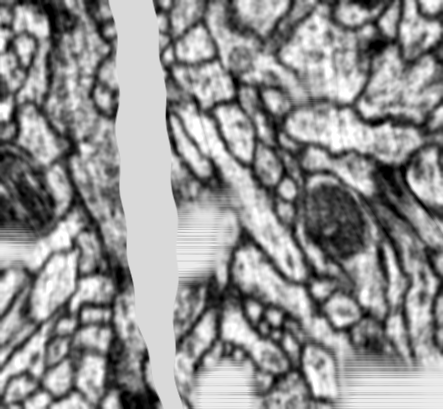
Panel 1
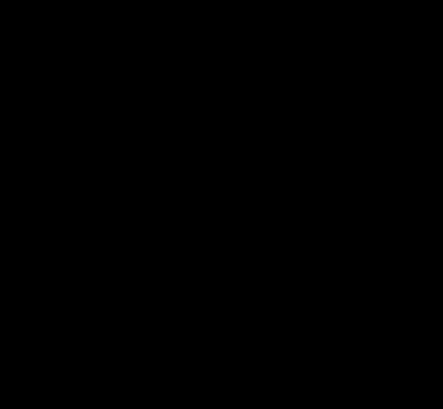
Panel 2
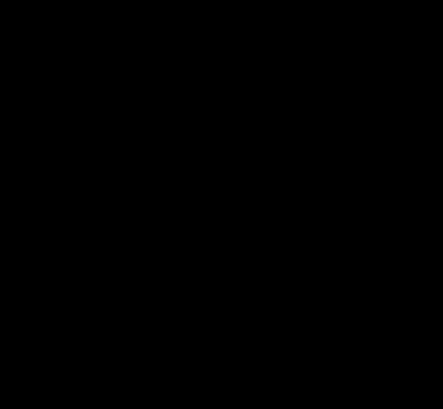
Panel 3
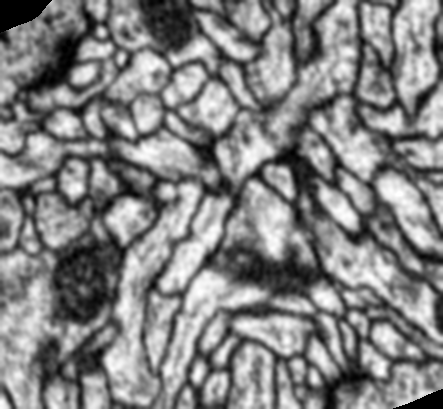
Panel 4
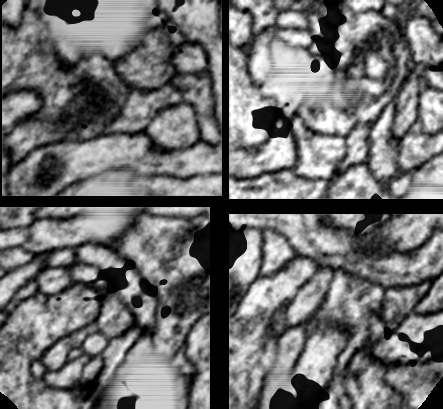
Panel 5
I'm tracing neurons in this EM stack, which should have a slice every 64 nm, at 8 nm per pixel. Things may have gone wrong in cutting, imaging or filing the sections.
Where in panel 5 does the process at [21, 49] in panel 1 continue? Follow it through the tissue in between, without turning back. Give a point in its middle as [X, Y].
[238, 23]

